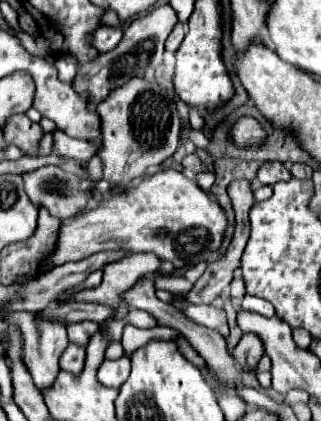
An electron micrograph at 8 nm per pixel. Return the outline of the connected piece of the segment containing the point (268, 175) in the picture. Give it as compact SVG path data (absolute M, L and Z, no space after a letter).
M264 162L260 166L256 178L258 178L260 184L272 186L272 184L276 184L280 180L288 180L288 172L286 172L286 168L284 168L282 162Z

